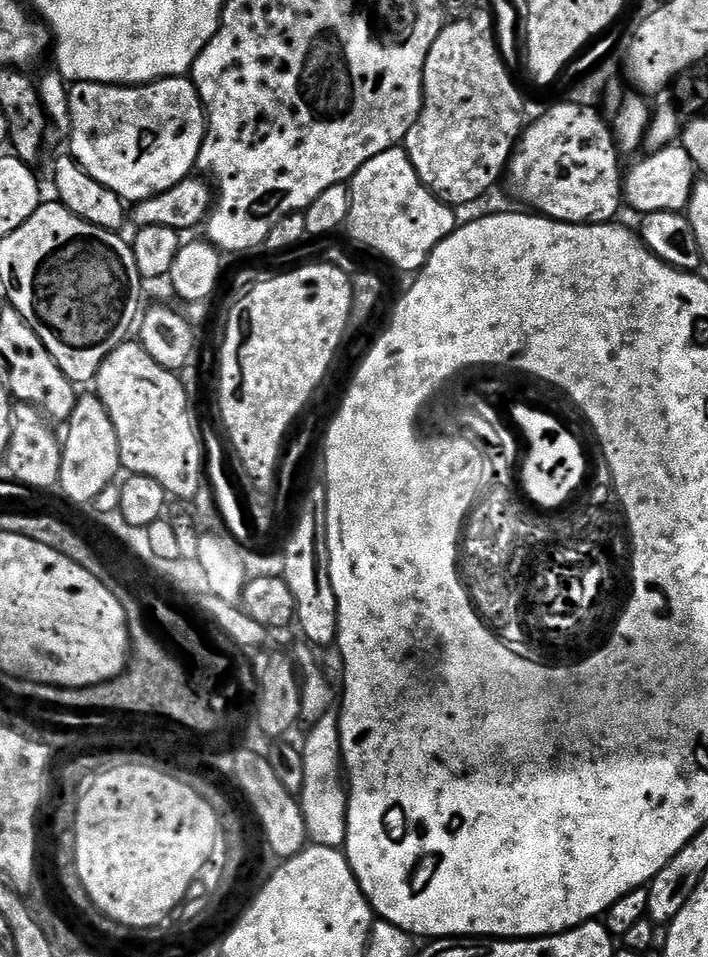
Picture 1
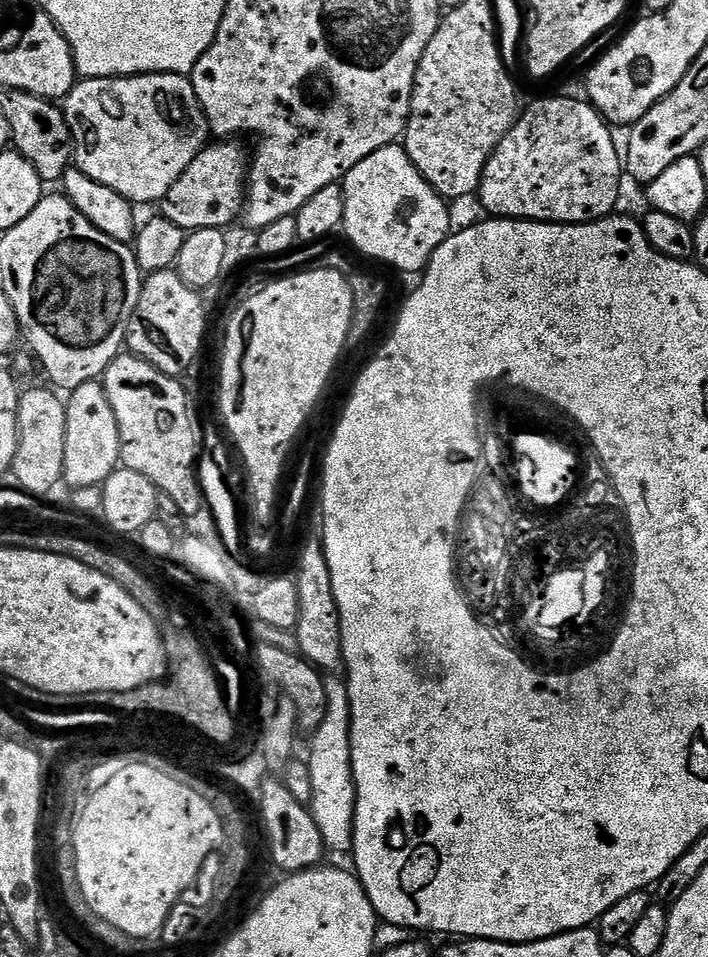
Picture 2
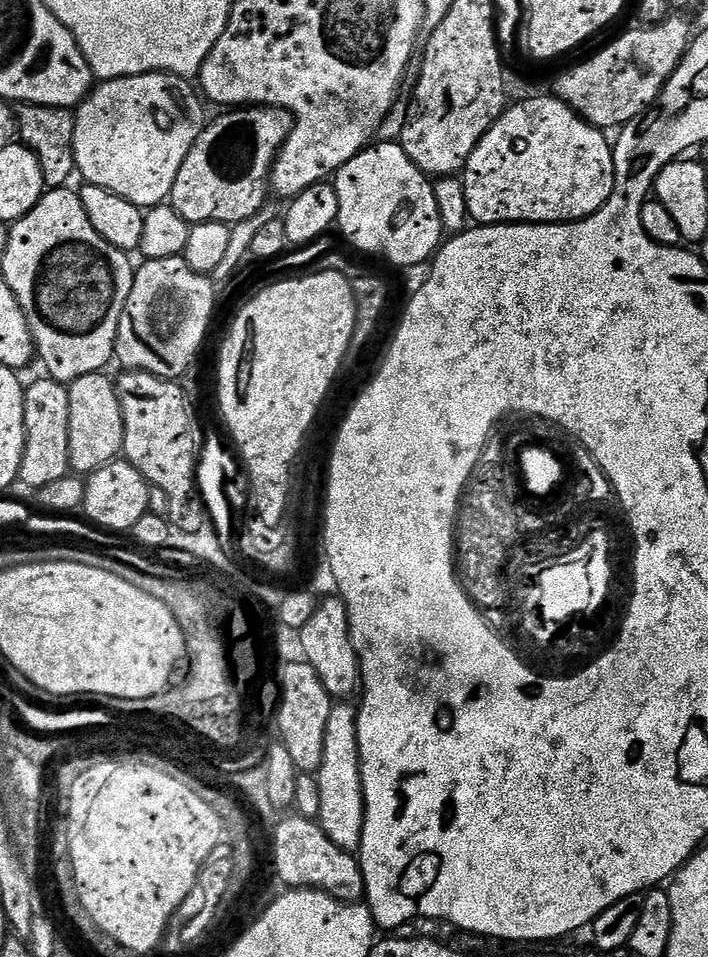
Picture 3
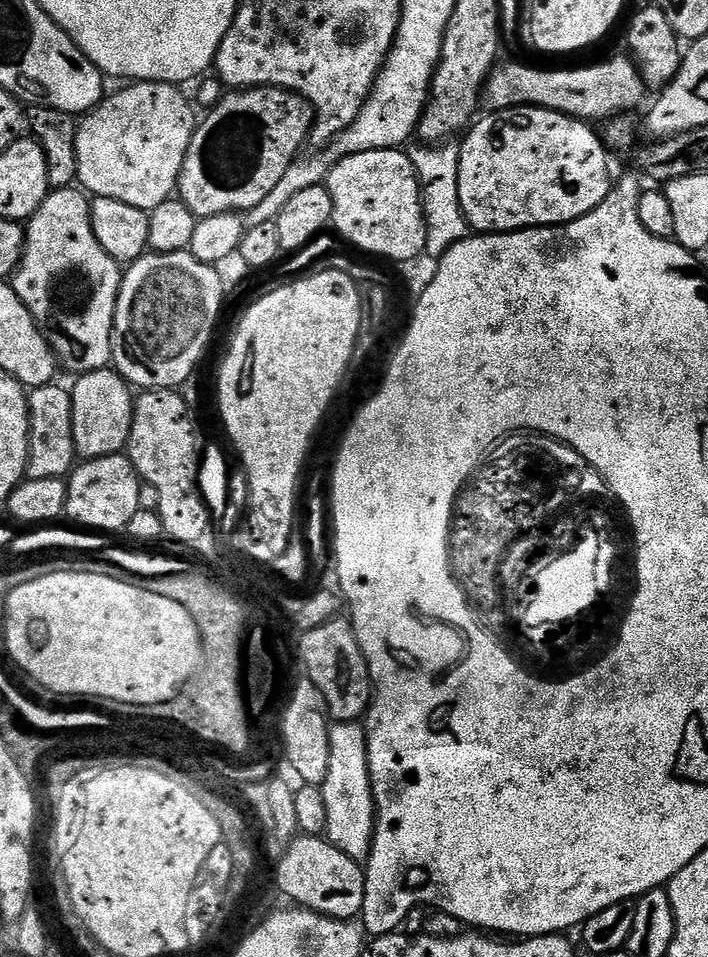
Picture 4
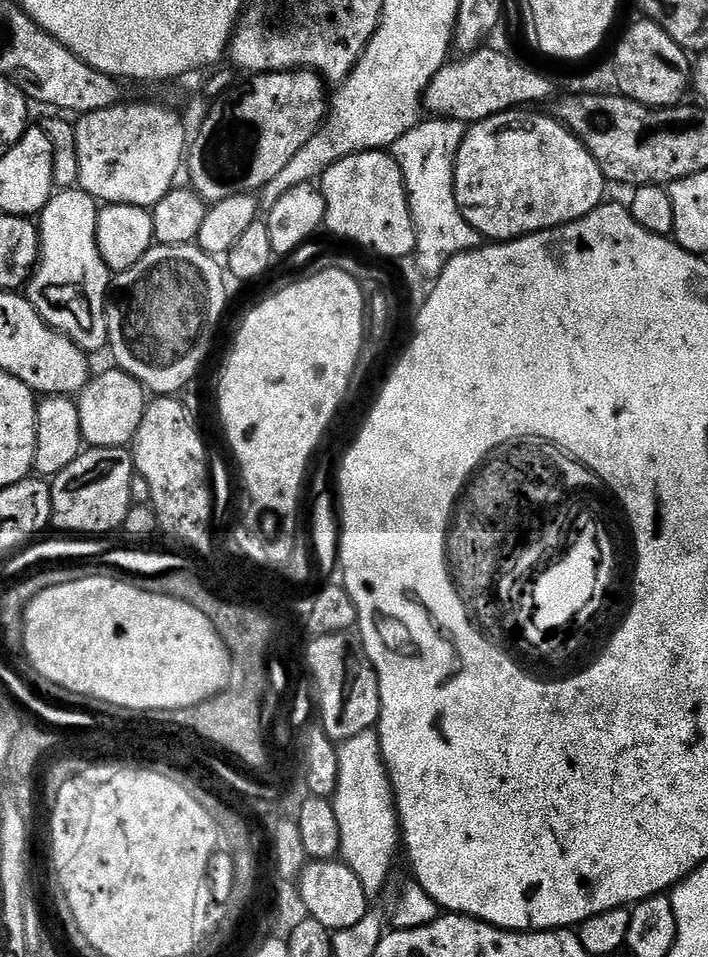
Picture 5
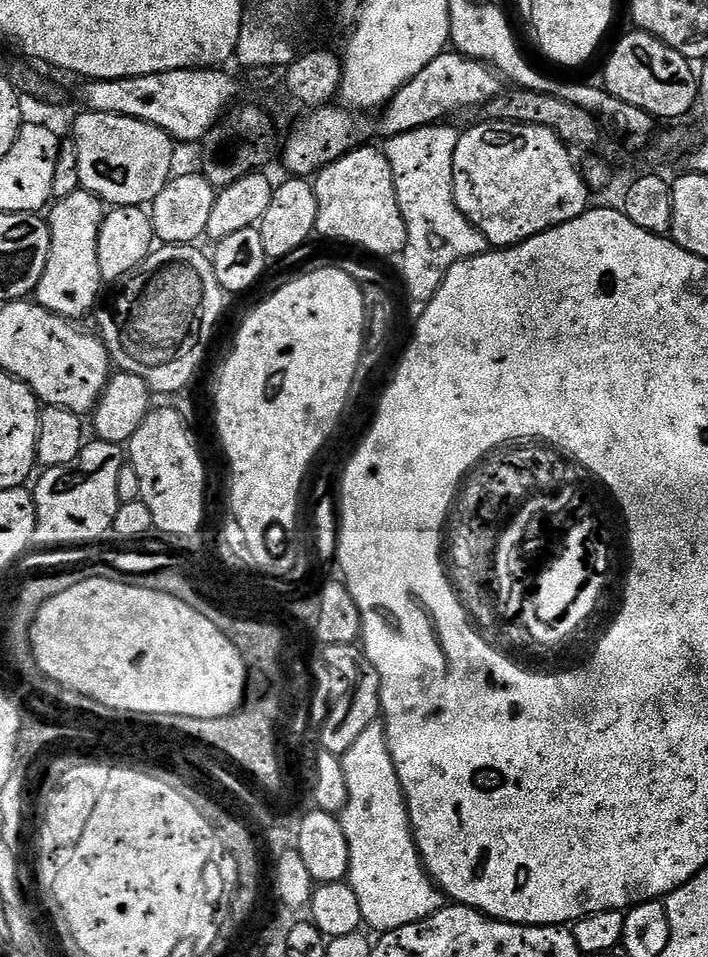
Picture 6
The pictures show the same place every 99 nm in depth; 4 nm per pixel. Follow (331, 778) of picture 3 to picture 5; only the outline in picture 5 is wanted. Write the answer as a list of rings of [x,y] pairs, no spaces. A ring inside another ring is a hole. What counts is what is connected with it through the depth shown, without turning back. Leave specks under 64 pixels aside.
[[[376,728],[354,734],[354,738],[339,745],[338,786],[330,799],[338,818],[339,855],[343,863],[358,874],[358,882],[362,882],[369,897],[376,898],[392,872],[396,852],[398,856],[402,848],[400,817],[396,814],[396,799],[392,797],[388,769],[380,757],[380,733]]]

